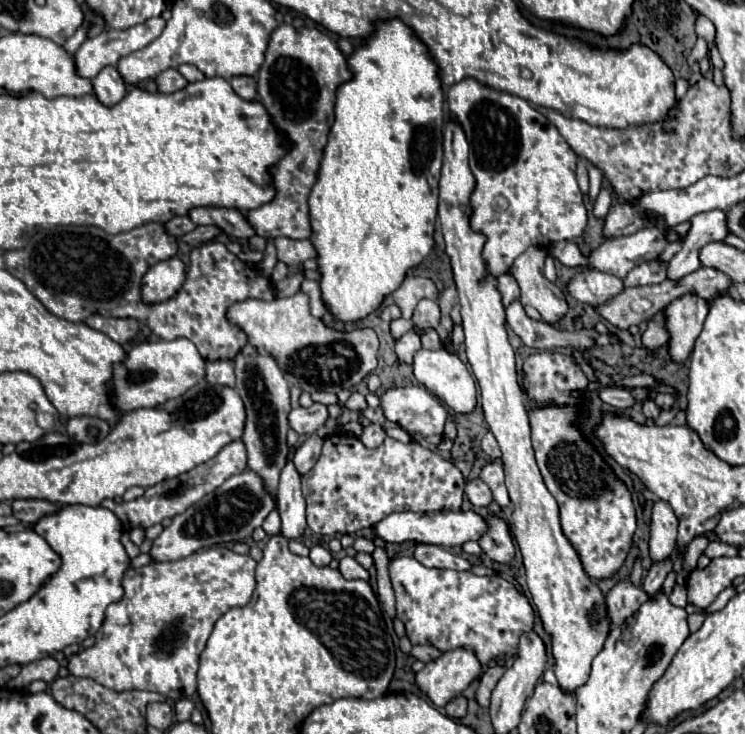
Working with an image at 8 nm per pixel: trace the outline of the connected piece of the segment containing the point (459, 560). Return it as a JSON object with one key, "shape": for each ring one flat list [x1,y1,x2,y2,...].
{"shape":[[419,543,415,549,415,559,425,565,425,567,439,567,439,569,455,569,455,571,469,571,471,563,461,557,453,555,445,547,439,545,429,545,429,543]]}

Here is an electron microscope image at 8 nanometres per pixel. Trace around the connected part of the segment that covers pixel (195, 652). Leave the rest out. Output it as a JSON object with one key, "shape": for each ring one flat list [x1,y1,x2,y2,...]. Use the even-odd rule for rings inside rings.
{"shape":[[211,546,171,563,149,563,139,569,127,569,123,575,123,597,105,611,103,625,95,633,95,645,75,653,69,659,69,673,89,677,113,691,143,689,161,693,173,701,191,697,197,691,199,655,211,635,215,621,231,607,247,605,255,589,255,561,239,555,227,546]]}

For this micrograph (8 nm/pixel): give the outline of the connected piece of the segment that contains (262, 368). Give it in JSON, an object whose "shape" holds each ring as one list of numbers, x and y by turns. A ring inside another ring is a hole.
{"shape":[[239,353,233,361,237,375,235,391,241,395,247,409,247,423,243,433,243,443,247,447,247,467,263,479,265,491,275,499,281,469,289,461,289,447,287,447,287,431,289,431,287,415,291,411,289,383,271,355,245,357,243,353]]}

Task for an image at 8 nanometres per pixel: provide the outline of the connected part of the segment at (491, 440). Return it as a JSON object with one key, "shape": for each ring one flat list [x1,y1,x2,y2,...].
{"shape":[[488,432,487,435,481,439,481,449,489,455,490,459,501,458,501,450,499,449,499,445,497,445,497,441,495,441,495,437,491,432]]}

